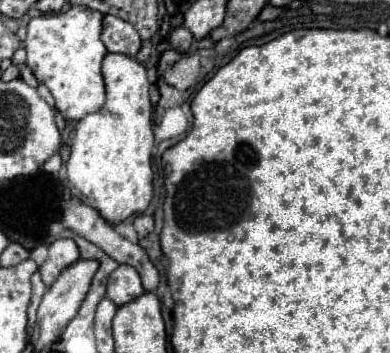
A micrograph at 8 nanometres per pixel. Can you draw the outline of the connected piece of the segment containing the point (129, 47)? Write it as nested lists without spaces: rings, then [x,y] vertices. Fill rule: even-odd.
[[[105,16],[103,20],[103,44],[107,46],[109,52],[117,52],[117,54],[125,54],[125,56],[131,56],[135,58],[137,52],[141,50],[141,38],[137,34],[137,30],[117,18],[117,16]]]

